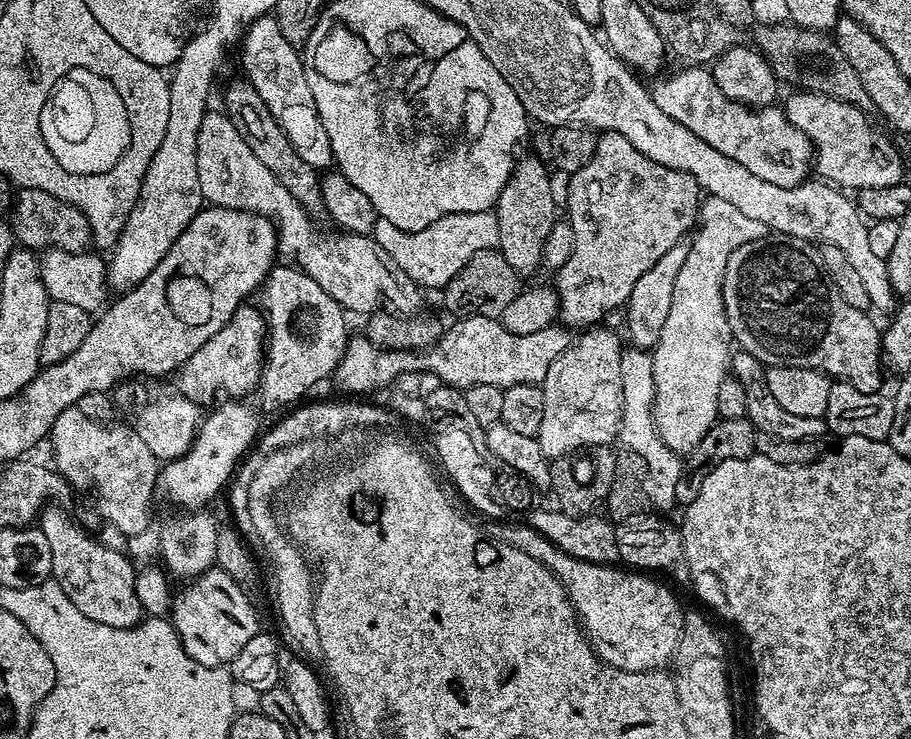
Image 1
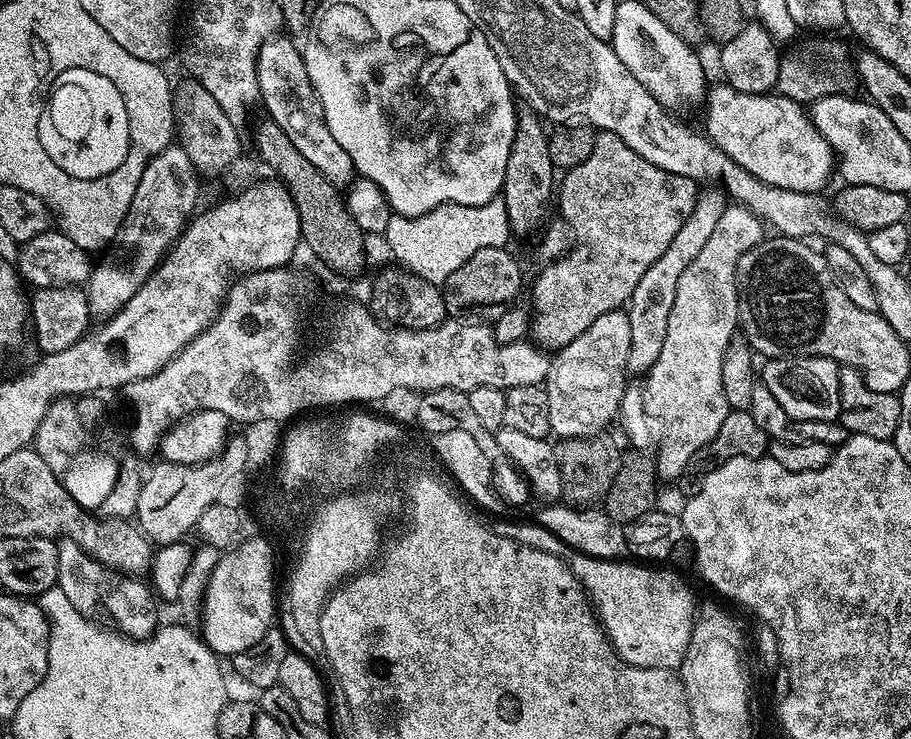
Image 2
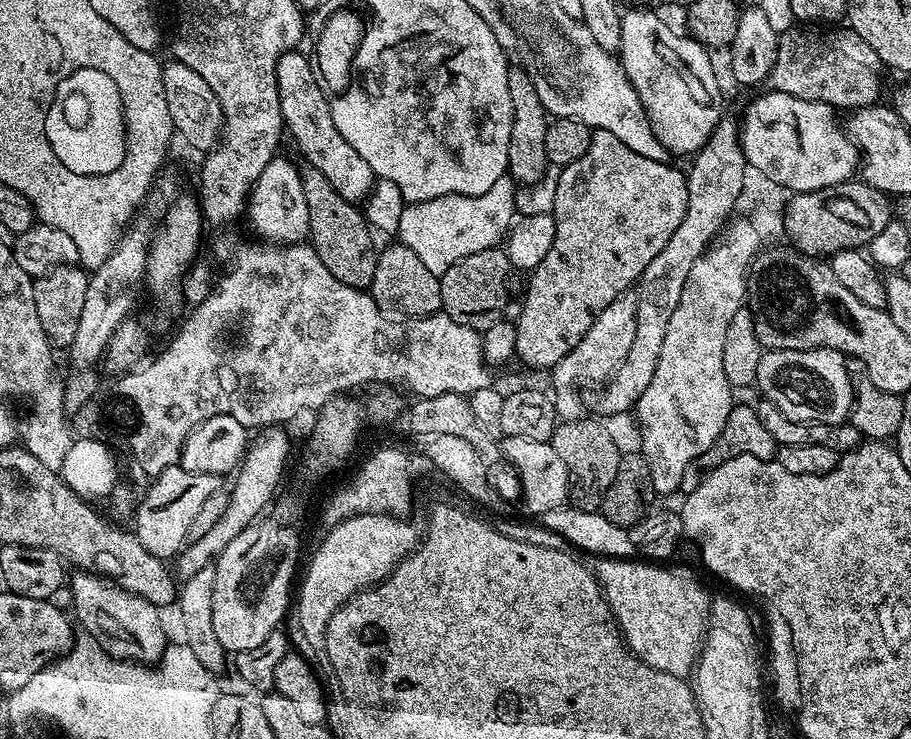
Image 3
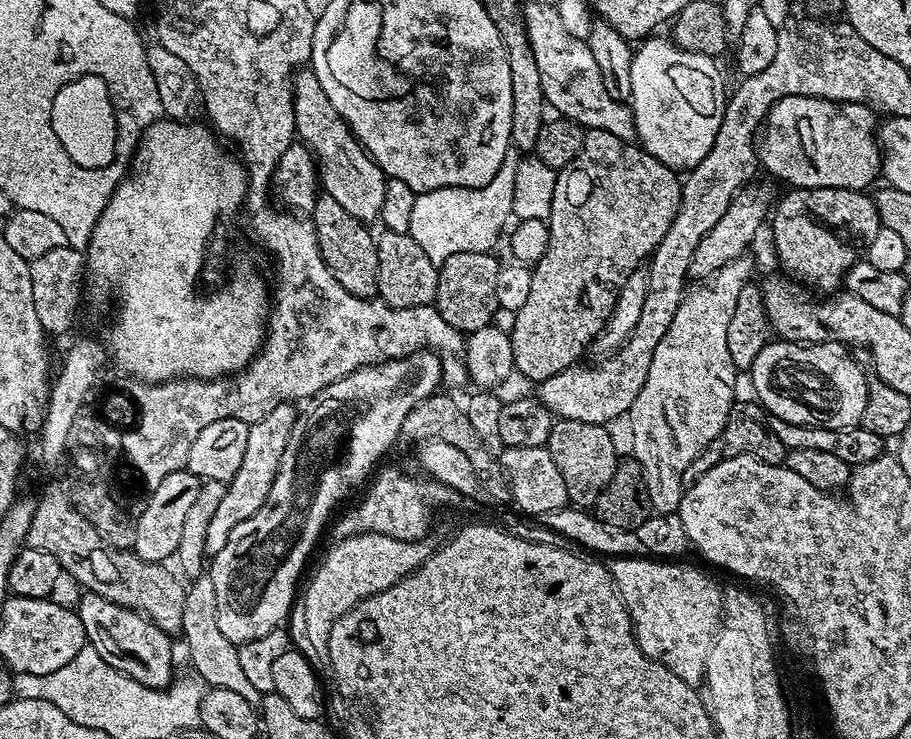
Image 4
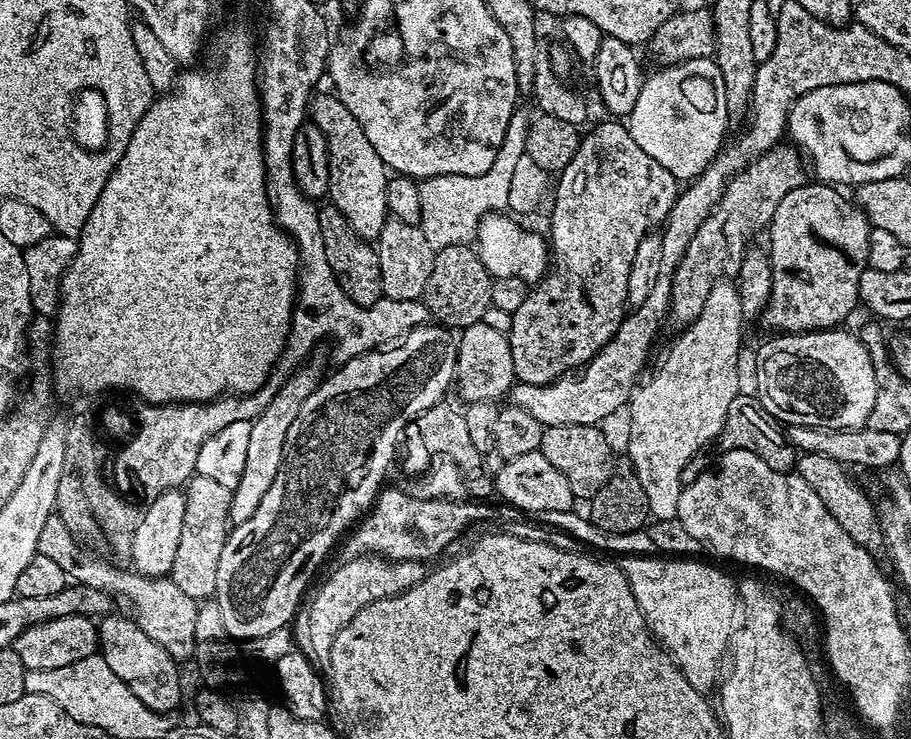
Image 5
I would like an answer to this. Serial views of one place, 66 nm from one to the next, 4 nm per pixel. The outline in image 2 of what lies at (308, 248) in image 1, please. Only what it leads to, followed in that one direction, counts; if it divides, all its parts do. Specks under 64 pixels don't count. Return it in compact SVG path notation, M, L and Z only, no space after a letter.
M189 78L174 92L174 118L178 127L178 144L201 177L224 176L240 160L240 136L237 125L226 118L226 110L214 102L214 94L195 79Z

